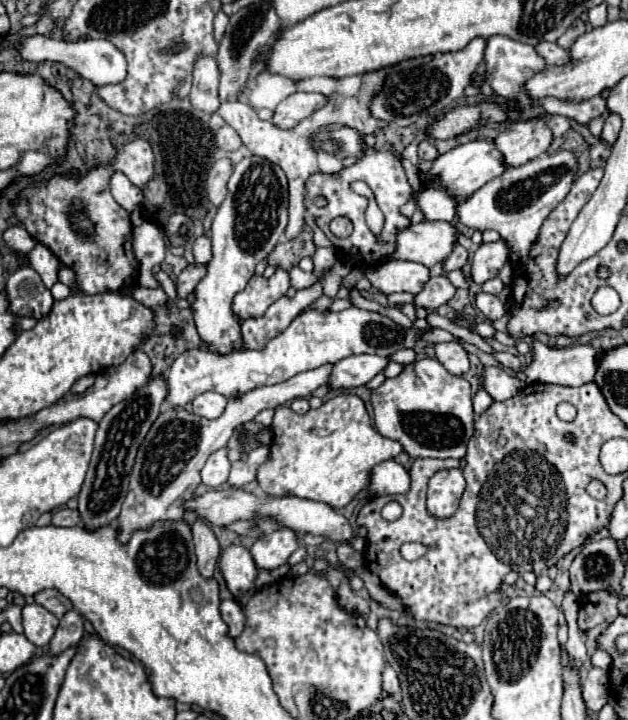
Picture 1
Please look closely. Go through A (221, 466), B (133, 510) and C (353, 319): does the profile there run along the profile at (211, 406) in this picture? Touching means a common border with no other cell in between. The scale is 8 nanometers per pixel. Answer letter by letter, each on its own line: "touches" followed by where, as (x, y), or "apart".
A: apart
B: touches (211, 418)
C: touches (208, 391)

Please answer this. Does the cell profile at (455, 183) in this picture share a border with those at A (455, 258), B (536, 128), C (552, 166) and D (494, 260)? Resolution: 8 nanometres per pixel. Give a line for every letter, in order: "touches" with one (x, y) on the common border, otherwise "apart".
A: apart
B: touches (500, 155)
C: touches (476, 191)
D: apart

